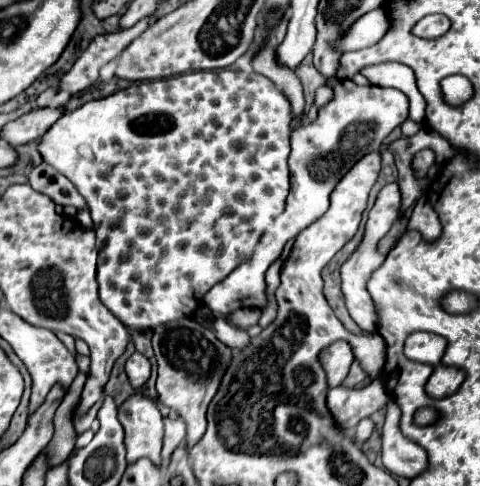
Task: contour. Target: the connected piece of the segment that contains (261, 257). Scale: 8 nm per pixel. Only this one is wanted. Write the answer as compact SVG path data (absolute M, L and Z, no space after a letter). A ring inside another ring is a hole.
M340 80L334 88L334 98L324 108L320 108L316 122L306 122L302 128L292 132L292 152L290 164L290 194L286 200L286 210L274 220L274 224L262 234L260 244L250 260L242 262L226 280L216 284L206 296L204 304L214 310L214 314L230 314L240 306L264 308L266 280L264 274L268 266L282 254L288 240L294 240L306 226L316 222L330 204L330 192L336 182L368 152L378 150L378 146L396 126L407 118L409 100L396 88L380 86L358 86L352 80ZM370 128L374 128L374 142L370 142Z

